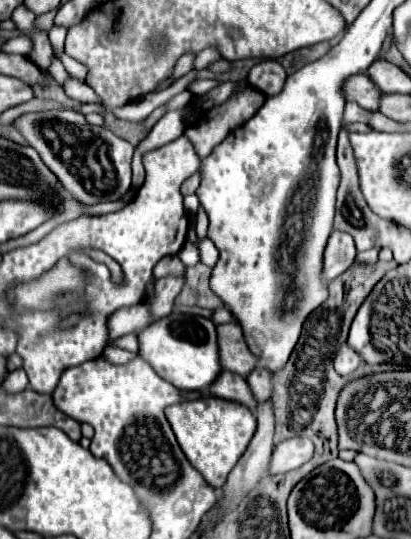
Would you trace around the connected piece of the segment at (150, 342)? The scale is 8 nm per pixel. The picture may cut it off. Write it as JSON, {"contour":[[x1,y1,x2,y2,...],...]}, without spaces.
{"contour":[[173,314,139,332,139,354,179,390,205,390,223,372,215,324,197,314]]}

